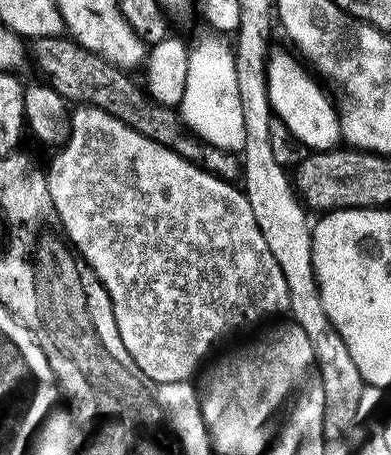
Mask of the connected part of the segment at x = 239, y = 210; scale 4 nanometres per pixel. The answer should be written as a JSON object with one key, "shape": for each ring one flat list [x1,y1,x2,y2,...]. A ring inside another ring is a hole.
{"shape":[[75,107,70,113,70,133,66,135,61,147,55,151,59,152,51,158,50,168,45,169,48,194,52,194,52,206,56,206,56,214,60,218,67,240,96,274,99,284,108,294,112,302,116,326,120,330,120,339,124,341,124,350,132,354,132,362,136,362,136,366,140,366,146,379,155,385,190,380,193,372,202,363,203,365,207,363,206,355,225,336,230,336,233,332,256,323,257,320,266,320,277,312,285,313,289,309,288,282,284,282,280,262,272,258,272,250,268,250,268,242,264,242,264,234,260,234,260,226,252,214,252,206,241,187,235,186,229,180,221,180,218,176,207,172,205,168,190,163,168,146,160,146,160,142,152,142,152,138,132,130,132,126,120,122,120,118,116,118,103,108,78,107,82,108]]}

